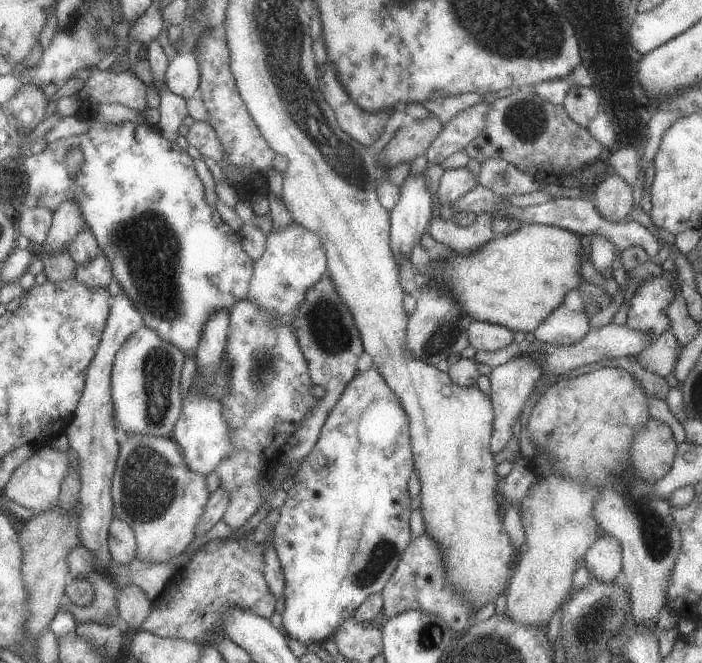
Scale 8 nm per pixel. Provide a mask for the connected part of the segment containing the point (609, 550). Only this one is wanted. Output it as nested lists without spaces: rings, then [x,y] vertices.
[[[599,533],[582,557],[589,576],[601,582],[611,582],[619,574],[621,555],[617,540],[608,534]]]

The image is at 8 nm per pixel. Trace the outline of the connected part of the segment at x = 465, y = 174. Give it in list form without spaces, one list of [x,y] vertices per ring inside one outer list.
[[[465,167],[445,169],[439,179],[435,200],[453,202],[476,185],[475,176]]]

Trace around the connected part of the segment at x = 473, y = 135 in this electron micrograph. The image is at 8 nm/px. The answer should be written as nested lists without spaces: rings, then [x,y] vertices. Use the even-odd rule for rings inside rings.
[[[482,101],[459,112],[452,117],[427,145],[424,157],[427,164],[440,164],[454,152],[463,150],[464,146],[477,140],[486,123],[486,114],[490,104]]]

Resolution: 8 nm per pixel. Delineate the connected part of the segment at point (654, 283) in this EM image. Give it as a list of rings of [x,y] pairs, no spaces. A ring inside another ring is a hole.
[[[665,276],[646,279],[629,298],[624,325],[646,333],[649,339],[658,337],[670,326],[665,309],[672,300],[672,286]]]

